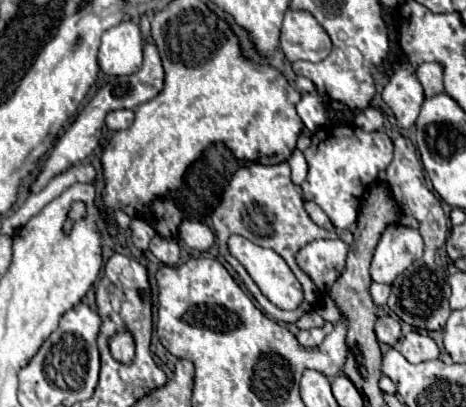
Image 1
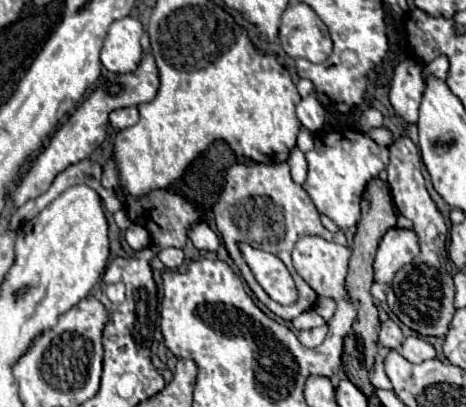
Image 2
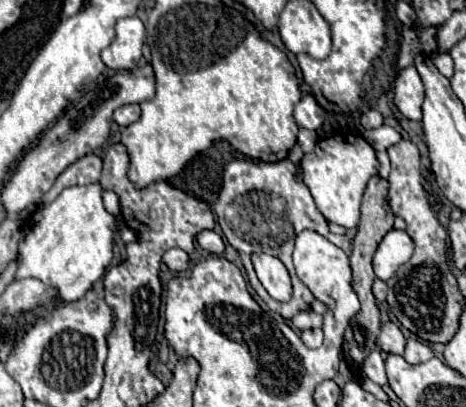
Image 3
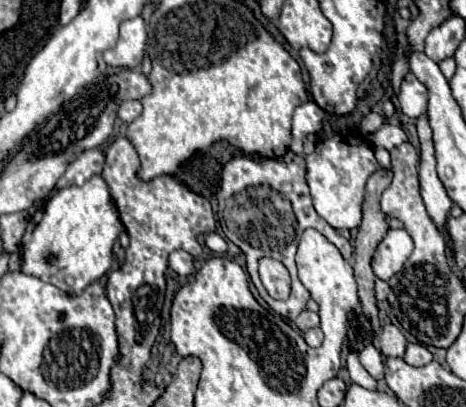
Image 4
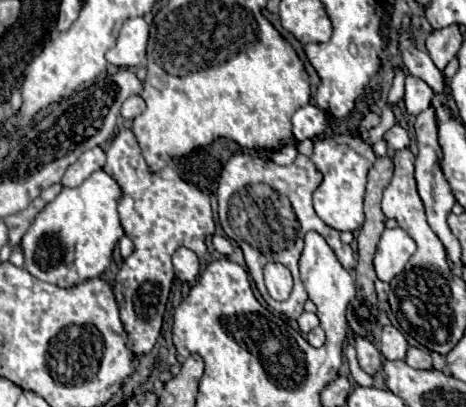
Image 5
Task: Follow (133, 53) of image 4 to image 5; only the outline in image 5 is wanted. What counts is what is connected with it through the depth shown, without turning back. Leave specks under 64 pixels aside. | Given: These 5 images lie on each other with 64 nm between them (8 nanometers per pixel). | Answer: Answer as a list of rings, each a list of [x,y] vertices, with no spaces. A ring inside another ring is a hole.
[[[130,18],[120,30],[118,44],[106,52],[106,60],[114,66],[142,66],[146,60],[146,42],[148,42],[148,24],[144,18]]]

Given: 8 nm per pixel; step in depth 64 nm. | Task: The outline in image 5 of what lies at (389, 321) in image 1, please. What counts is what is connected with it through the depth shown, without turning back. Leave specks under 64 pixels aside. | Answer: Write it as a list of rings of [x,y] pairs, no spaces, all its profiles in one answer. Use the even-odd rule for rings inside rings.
[[[390,324],[390,326],[382,328],[380,350],[388,360],[404,360],[406,350],[408,350],[408,342],[402,336],[402,332]]]

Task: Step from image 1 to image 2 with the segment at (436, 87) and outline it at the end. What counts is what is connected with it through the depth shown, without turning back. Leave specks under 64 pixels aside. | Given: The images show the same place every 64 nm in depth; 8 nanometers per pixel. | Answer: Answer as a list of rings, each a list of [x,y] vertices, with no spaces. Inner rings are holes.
[[[440,56],[440,58],[424,64],[422,66],[422,76],[424,76],[424,80],[430,78],[430,76],[436,76],[436,78],[444,80],[448,76],[448,60],[444,56]]]

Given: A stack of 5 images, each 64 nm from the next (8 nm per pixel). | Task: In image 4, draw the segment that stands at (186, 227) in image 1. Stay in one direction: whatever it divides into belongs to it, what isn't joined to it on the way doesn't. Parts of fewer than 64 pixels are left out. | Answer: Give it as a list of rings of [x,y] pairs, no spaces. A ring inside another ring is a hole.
[[[216,232],[208,234],[208,236],[204,238],[204,244],[206,244],[206,246],[212,250],[212,252],[218,252],[218,254],[224,254],[224,252],[228,250],[228,246],[226,246],[224,238],[220,238]]]

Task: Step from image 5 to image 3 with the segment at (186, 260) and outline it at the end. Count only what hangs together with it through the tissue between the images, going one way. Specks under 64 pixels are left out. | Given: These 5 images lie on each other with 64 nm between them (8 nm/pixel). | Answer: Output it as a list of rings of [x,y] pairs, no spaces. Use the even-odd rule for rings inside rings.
[[[170,248],[164,252],[162,262],[172,270],[172,272],[182,272],[188,268],[188,254],[180,248]]]

